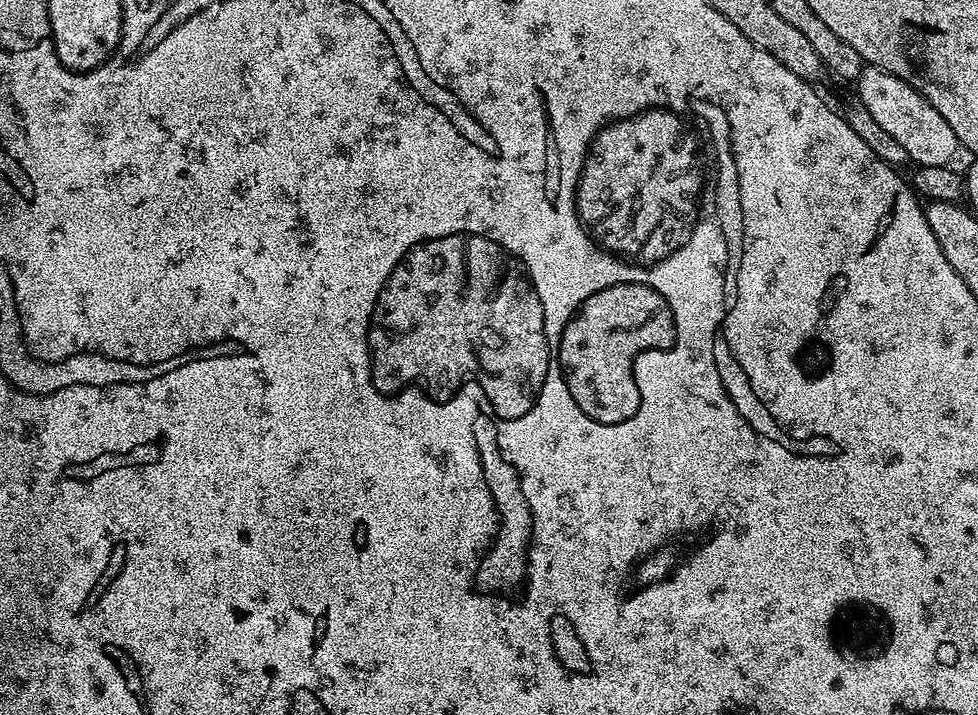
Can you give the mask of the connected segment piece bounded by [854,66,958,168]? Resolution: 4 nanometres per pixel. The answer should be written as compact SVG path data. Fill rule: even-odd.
M865 67L860 73L860 79L855 81L855 95L870 110L870 118L906 150L909 161L913 165L925 168L926 166L951 165L952 155L958 152L956 135L950 130L950 122L930 106L930 102L921 92L911 88L906 81L894 74L884 72L881 68Z

